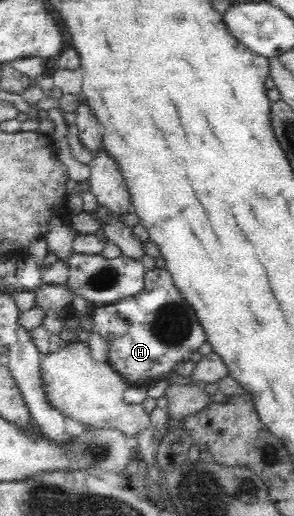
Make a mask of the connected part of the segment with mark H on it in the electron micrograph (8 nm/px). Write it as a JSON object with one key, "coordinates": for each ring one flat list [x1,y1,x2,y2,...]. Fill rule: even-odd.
{"coordinates":[[155,267,146,271,143,279,145,285,140,292,112,305,97,307,92,316,93,331,108,345,107,362,121,376,125,387,148,388,164,380,207,342,199,318,176,288,168,269]]}

